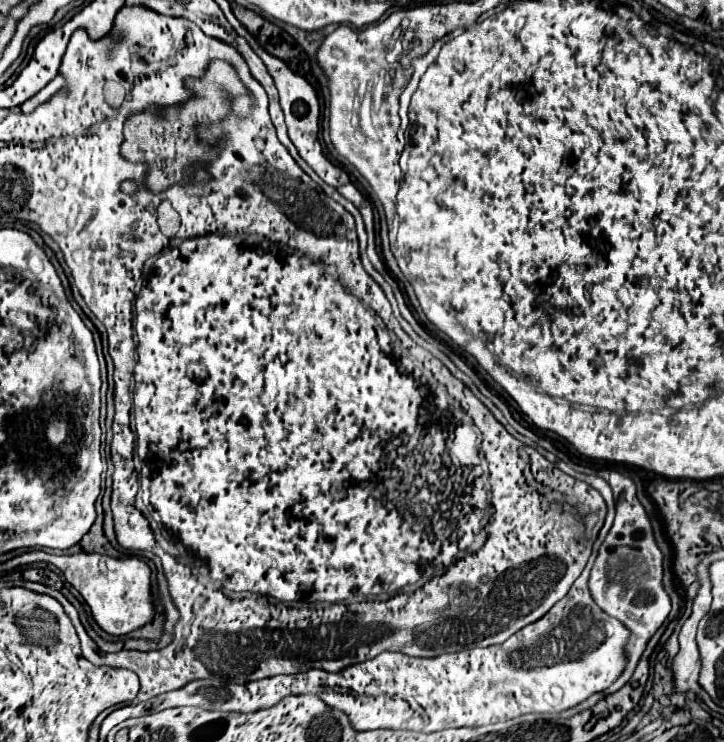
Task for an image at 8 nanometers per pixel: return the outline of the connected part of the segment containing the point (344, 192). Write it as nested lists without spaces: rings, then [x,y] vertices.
[[[348,183],[348,185],[340,185],[340,187],[336,187],[336,191],[342,195],[342,197],[346,197],[348,201],[352,201],[356,207],[360,207],[360,205],[364,205],[364,197],[362,197],[362,193],[352,185],[352,183]]]

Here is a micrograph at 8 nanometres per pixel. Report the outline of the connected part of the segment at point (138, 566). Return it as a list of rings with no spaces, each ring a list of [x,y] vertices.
[[[28,551],[4,563],[4,571],[13,571],[30,563],[52,563],[56,565],[66,581],[78,589],[84,601],[90,605],[92,617],[102,631],[120,637],[140,629],[154,617],[154,605],[150,595],[150,567],[136,556],[108,557],[98,553],[74,553],[74,555],[48,555],[44,551]]]

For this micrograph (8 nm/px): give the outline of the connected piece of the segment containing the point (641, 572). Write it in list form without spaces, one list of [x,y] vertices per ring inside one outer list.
[[[610,471],[610,475],[606,475],[604,479],[608,479],[608,483],[614,491],[614,497],[616,497],[616,519],[614,519],[614,525],[612,525],[606,541],[600,545],[598,557],[596,557],[594,567],[590,571],[588,589],[590,589],[594,603],[600,609],[604,609],[604,613],[608,613],[610,617],[616,617],[618,621],[622,621],[622,625],[630,631],[630,639],[626,645],[628,647],[626,649],[626,653],[628,653],[626,667],[624,667],[622,675],[608,689],[594,693],[580,705],[560,713],[560,717],[570,717],[572,713],[580,713],[580,711],[592,707],[596,701],[604,699],[606,695],[624,687],[624,683],[632,677],[634,667],[636,667],[642,651],[646,649],[648,639],[656,633],[656,629],[664,623],[664,619],[670,613],[670,597],[662,589],[662,559],[664,557],[654,541],[646,511],[640,505],[640,501],[636,499],[634,481],[630,477],[620,475],[618,471]]]

